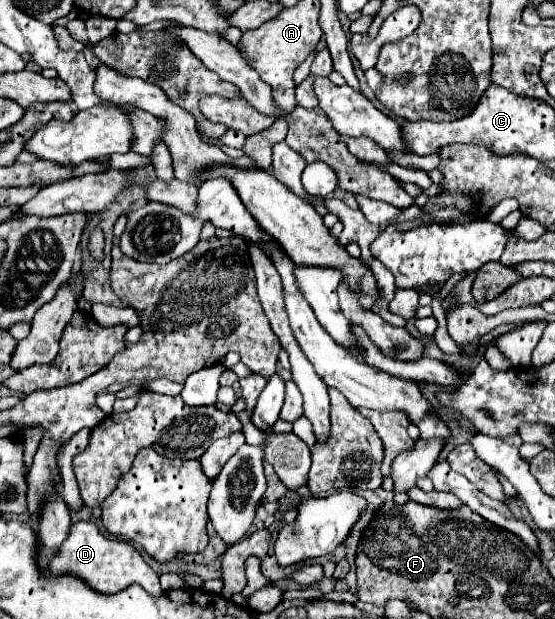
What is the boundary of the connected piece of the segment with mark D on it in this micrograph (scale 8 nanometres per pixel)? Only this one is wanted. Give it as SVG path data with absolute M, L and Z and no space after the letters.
M75 522L69 528L69 536L59 546L53 558L49 558L51 574L75 574L83 578L93 590L103 594L115 594L131 584L143 586L151 596L159 596L159 574L141 558L141 554L127 542L105 538L93 522Z

